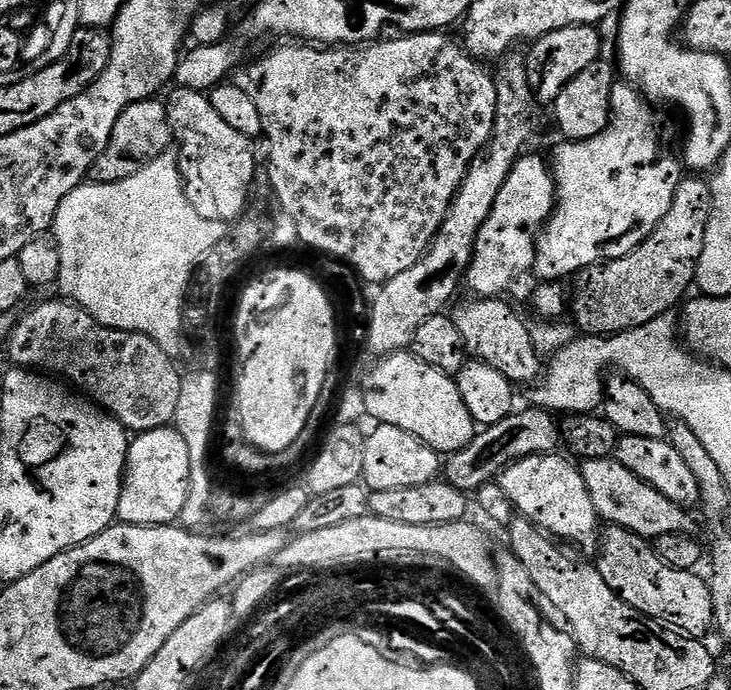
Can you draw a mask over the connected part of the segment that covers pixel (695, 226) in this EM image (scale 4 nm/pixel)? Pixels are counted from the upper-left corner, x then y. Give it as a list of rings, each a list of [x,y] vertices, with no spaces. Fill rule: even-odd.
[[[696,174],[689,177],[681,179],[666,218],[658,222],[642,246],[617,260],[590,266],[575,277],[576,289],[570,292],[570,316],[572,312],[572,320],[581,333],[607,338],[629,328],[646,326],[654,318],[669,315],[672,307],[689,295],[688,287],[693,287],[696,278],[712,209],[711,183]]]

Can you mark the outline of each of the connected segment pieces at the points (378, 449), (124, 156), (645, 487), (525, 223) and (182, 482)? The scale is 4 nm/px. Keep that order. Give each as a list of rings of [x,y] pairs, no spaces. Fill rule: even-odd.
[[[376,424],[373,427],[373,432],[370,431],[364,438],[364,453],[362,454],[362,483],[369,493],[377,492],[378,490],[399,490],[402,486],[422,486],[429,484],[431,480],[437,479],[442,472],[442,456],[441,453],[434,451],[430,446],[426,446],[426,442],[422,442],[414,434],[410,434],[406,430],[398,430],[398,426],[390,426],[389,424]]]
[[[160,98],[134,102],[122,110],[118,122],[114,122],[114,134],[110,134],[110,142],[106,142],[106,150],[98,154],[90,173],[93,184],[113,184],[122,182],[138,170],[142,170],[159,156],[165,155],[173,147],[174,141],[167,118],[167,106]]]
[[[615,458],[586,460],[579,465],[579,469],[586,482],[586,490],[590,490],[594,510],[605,525],[625,528],[649,542],[655,542],[662,534],[692,534],[697,531],[695,522],[688,517],[689,509],[685,505],[670,502],[666,494],[658,494],[654,486],[626,470],[626,466],[622,466]]]
[[[521,155],[510,170],[490,218],[476,235],[476,247],[466,273],[466,288],[476,298],[500,298],[519,276],[529,275],[536,258],[537,240],[556,209],[556,179],[549,161],[540,156]]]
[[[175,427],[159,428],[158,430],[150,430],[149,432],[141,432],[128,445],[128,457],[126,458],[126,466],[124,467],[124,485],[122,486],[122,494],[118,498],[118,510],[116,511],[116,520],[121,524],[133,524],[134,526],[153,527],[157,524],[175,525],[179,521],[182,514],[182,506],[186,506],[186,494],[190,490],[190,449],[187,448],[182,434],[177,432]]]

